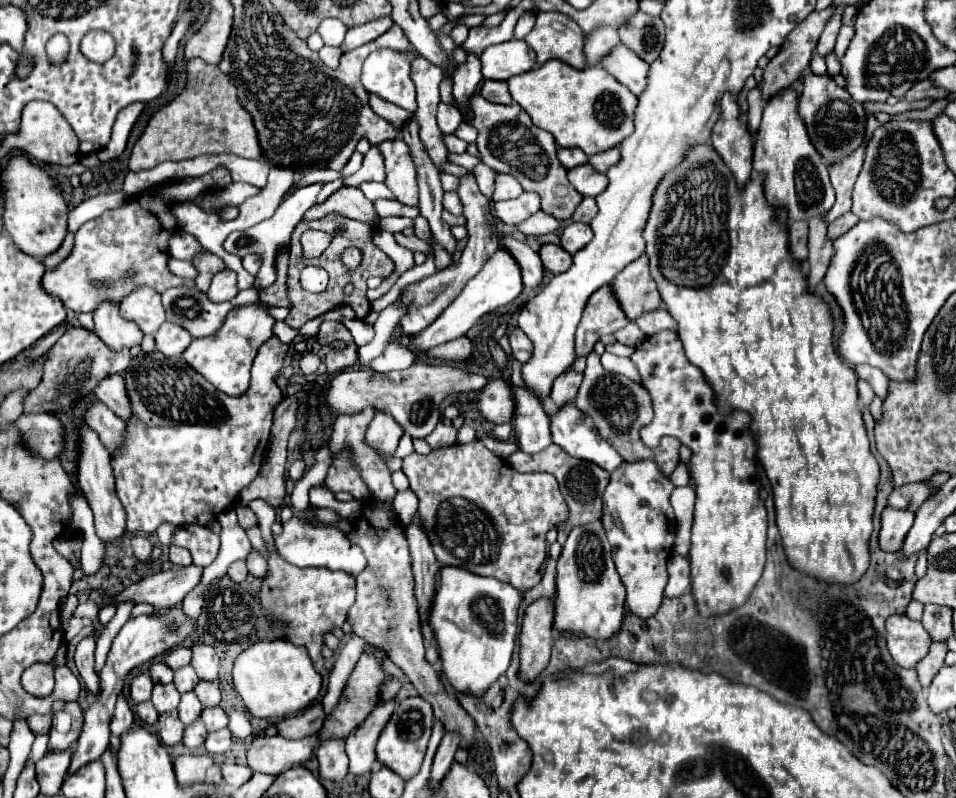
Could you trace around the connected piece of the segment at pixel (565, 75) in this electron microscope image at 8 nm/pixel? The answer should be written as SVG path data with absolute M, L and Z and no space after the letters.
M552 59L536 71L510 77L508 85L512 99L530 115L532 123L550 131L560 147L580 147L586 155L594 155L618 147L634 131L638 97L600 65L578 71Z

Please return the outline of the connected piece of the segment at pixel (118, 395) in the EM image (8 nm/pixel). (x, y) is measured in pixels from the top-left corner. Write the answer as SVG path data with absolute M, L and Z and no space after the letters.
M112 373L110 377L104 377L96 389L94 395L104 401L120 419L126 419L130 413L130 401L126 395L126 387L124 387L124 379L118 373Z

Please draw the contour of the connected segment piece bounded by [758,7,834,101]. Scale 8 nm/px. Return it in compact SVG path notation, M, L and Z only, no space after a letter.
M828 7L824 11L814 11L810 13L810 17L806 21L802 21L802 25L798 25L798 29L794 29L790 33L790 37L786 37L786 45L780 47L780 53L768 63L768 67L764 69L764 83L758 85L764 93L764 99L768 101L770 97L774 97L776 93L780 93L782 89L790 87L792 83L796 83L806 71L808 71L808 65L810 65L810 59L812 59L812 51L816 49L816 43L818 43L818 37L826 25L826 21L830 19L834 7Z

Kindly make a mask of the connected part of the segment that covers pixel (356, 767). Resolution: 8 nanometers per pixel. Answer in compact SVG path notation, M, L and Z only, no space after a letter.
M394 701L378 705L364 721L354 729L354 733L346 739L346 753L350 759L350 773L352 775L364 775L372 769L372 763L376 761L376 741L388 723L390 715L394 711Z

